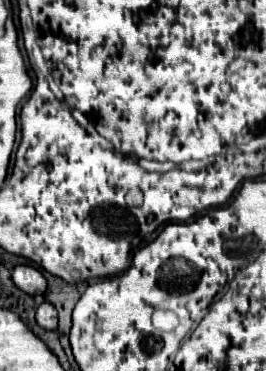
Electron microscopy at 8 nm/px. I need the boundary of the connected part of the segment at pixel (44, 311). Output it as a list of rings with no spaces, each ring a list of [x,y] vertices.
[[[48,302],[40,304],[36,310],[36,322],[44,328],[44,330],[56,330],[58,328],[58,314],[56,308]]]

